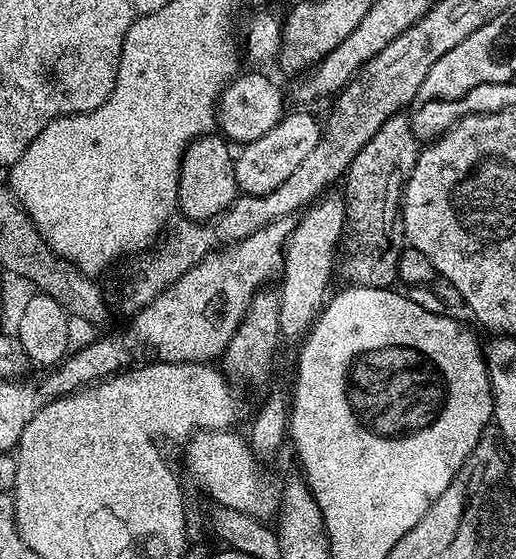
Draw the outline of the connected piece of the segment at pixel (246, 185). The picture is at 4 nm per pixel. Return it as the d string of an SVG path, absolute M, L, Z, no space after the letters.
M295 109L292 113L284 114L281 121L277 121L277 125L273 125L273 129L269 129L269 133L264 133L262 137L257 137L257 141L249 141L242 144L238 148L235 155L235 180L239 186L240 192L245 195L264 195L265 193L273 193L273 189L277 189L286 181L288 177L301 165L301 161L305 161L305 156L313 153L317 141L321 134L320 120L315 120L310 115L310 110Z

